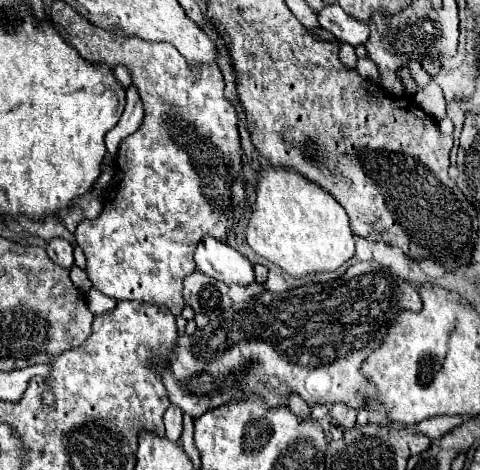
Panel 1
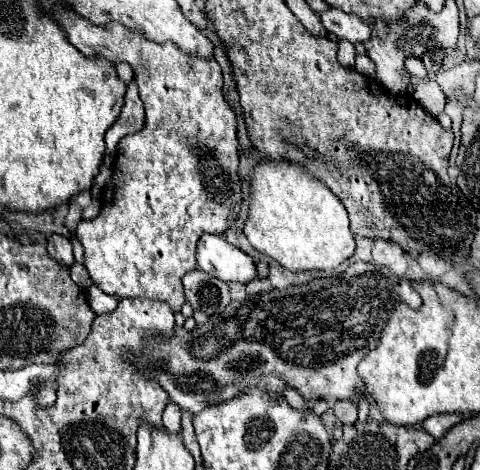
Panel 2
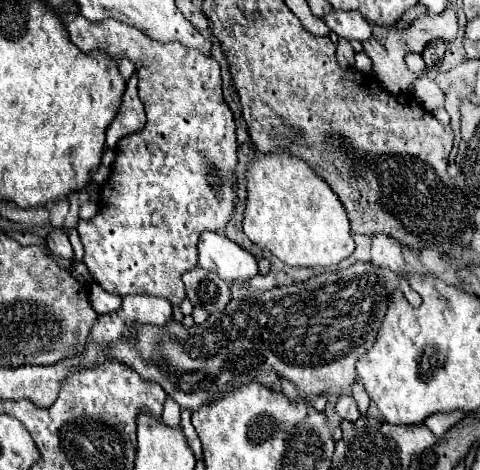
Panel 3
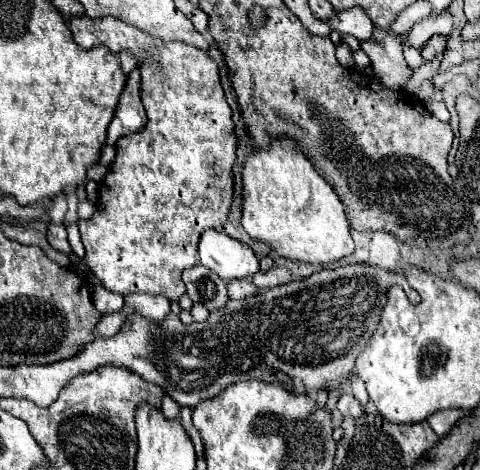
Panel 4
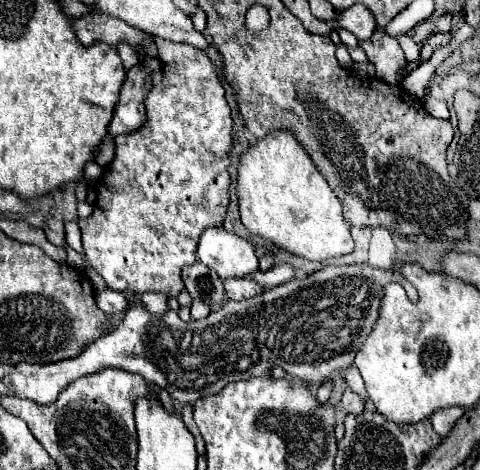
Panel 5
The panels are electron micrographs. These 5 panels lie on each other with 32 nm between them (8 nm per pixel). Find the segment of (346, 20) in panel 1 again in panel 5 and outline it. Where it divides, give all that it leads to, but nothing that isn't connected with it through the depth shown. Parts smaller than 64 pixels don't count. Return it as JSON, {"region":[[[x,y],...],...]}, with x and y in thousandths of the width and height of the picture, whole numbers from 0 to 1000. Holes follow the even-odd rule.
{"region":[[[742,9],[742,13],[708,26],[696,38],[696,60],[700,64],[725,64],[746,85],[767,85],[775,77],[775,68],[783,64],[783,47],[775,43],[775,30],[767,26],[763,13]]]}

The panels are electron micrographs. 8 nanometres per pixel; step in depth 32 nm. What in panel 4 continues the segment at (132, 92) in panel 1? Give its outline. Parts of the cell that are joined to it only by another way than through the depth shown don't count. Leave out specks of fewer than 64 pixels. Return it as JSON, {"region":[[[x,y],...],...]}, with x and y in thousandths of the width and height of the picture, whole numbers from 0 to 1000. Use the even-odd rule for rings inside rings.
{"region":[[[279,149],[263,170],[238,255],[225,268],[221,306],[238,311],[250,289],[288,281],[300,272],[300,264],[304,264],[304,238],[300,238],[300,226],[292,213],[292,157],[288,157],[288,149]]]}

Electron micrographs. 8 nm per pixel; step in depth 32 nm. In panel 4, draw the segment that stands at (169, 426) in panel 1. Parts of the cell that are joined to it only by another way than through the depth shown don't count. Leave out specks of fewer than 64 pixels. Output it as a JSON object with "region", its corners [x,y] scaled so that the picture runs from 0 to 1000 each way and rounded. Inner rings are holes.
{"region":[[[346,838],[342,855],[338,855],[338,877],[350,894],[371,894],[375,889],[375,864]]]}

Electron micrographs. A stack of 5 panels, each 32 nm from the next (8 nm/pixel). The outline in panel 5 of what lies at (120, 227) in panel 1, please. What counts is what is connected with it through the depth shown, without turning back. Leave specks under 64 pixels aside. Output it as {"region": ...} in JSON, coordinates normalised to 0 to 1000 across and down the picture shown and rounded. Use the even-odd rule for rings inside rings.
{"region":[[[171,34],[171,38],[158,38],[150,47],[154,55],[154,72],[163,81],[163,89],[171,98],[192,98],[196,89],[221,89],[225,98],[233,102],[246,102],[246,94],[263,89],[279,102],[279,111],[288,115],[288,128],[292,136],[304,145],[304,162],[313,170],[313,196],[304,200],[300,209],[300,221],[304,221],[304,264],[296,272],[288,272],[283,281],[275,285],[258,285],[258,289],[242,289],[238,294],[238,311],[242,311],[242,332],[238,340],[229,345],[229,353],[221,357],[217,374],[198,385],[181,383],[173,379],[167,387],[158,389],[156,417],[163,428],[175,428],[181,419],[185,387],[194,387],[198,402],[204,404],[204,430],[200,430],[200,443],[192,451],[188,464],[179,468],[163,468],[167,477],[167,494],[171,494],[171,523],[175,523],[175,536],[179,536],[179,549],[183,549],[183,566],[196,570],[221,600],[221,609],[229,617],[242,617],[242,621],[254,621],[254,626],[267,626],[267,621],[333,621],[333,626],[346,626],[350,634],[371,634],[371,626],[383,617],[383,600],[379,591],[371,587],[375,574],[383,566],[396,566],[410,555],[408,532],[413,523],[413,506],[421,498],[421,489],[433,481],[446,481],[446,485],[463,485],[467,477],[467,464],[471,464],[471,447],[475,447],[475,434],[479,434],[479,413],[475,413],[475,400],[479,400],[479,366],[475,366],[475,353],[479,353],[479,319],[483,319],[483,251],[479,251],[479,230],[475,230],[475,217],[467,209],[467,187],[454,170],[454,157],[450,157],[450,140],[446,132],[413,102],[400,102],[392,94],[371,94],[371,89],[350,89],[350,85],[338,85],[338,81],[325,81],[325,77],[313,77],[238,34]]]}

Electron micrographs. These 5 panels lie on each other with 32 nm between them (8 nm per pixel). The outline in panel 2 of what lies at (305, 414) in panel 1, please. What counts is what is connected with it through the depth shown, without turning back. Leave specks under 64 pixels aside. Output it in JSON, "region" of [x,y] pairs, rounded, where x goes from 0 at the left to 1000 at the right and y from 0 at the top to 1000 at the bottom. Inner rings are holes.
{"region":[[[600,826],[600,830],[592,834],[592,847],[596,847],[596,855],[600,855],[608,868],[617,868],[617,872],[642,872],[642,855],[633,855],[629,843],[617,838],[608,826]]]}

